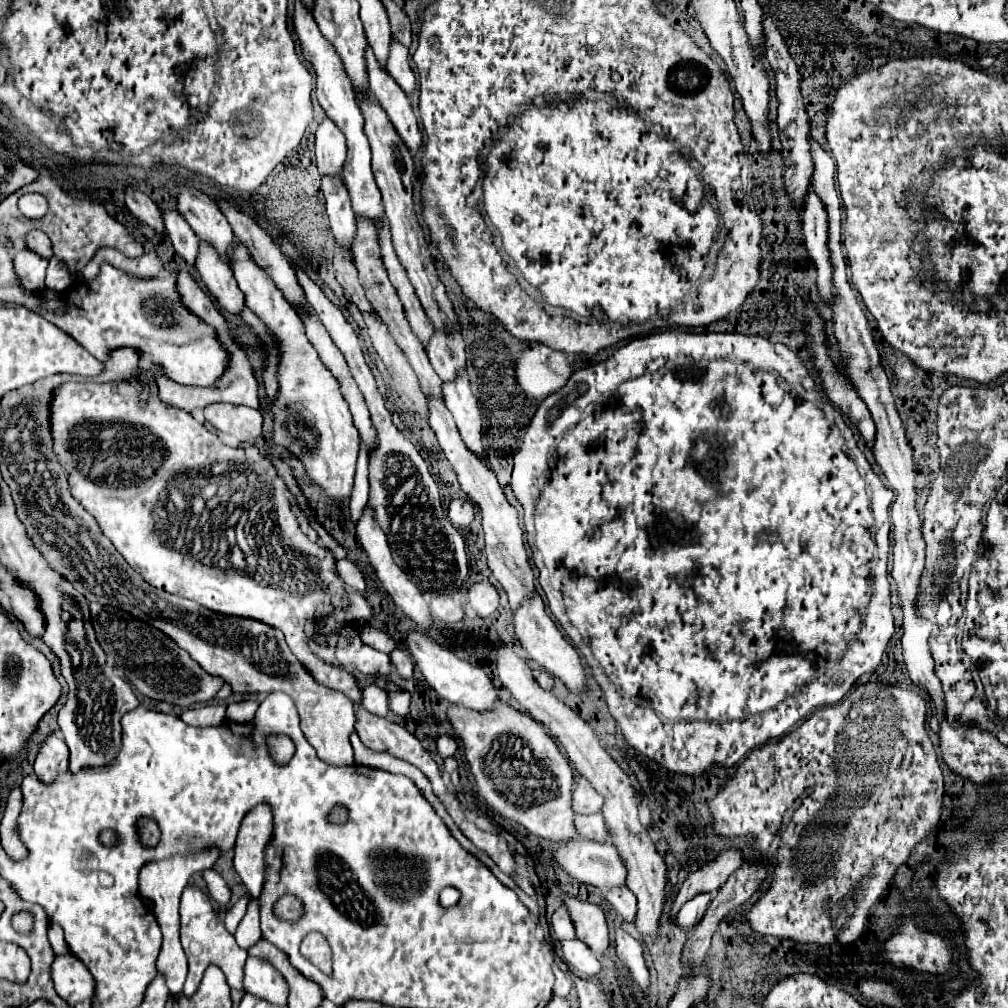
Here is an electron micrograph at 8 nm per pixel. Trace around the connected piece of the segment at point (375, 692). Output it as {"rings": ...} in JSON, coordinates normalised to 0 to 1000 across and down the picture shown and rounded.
{"rings":[[[365,680],[361,686],[361,693],[359,693],[359,699],[373,707],[373,709],[379,709],[379,711],[385,711],[387,709],[387,703],[385,703],[385,688],[381,684],[377,684],[375,680]]]}

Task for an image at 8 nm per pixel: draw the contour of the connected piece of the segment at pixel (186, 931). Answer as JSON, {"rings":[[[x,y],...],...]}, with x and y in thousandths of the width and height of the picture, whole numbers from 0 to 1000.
{"rings":[[[185,878],[185,882],[181,884],[181,894],[179,894],[179,908],[181,908],[181,916],[179,916],[179,934],[181,934],[181,941],[187,949],[187,971],[183,975],[183,987],[192,987],[200,967],[204,963],[204,959],[214,957],[220,961],[224,973],[229,981],[238,982],[241,980],[242,971],[242,955],[246,945],[242,941],[238,941],[232,934],[232,930],[224,924],[222,916],[218,914],[216,906],[212,904],[206,888],[202,884],[198,884],[194,878]]]}

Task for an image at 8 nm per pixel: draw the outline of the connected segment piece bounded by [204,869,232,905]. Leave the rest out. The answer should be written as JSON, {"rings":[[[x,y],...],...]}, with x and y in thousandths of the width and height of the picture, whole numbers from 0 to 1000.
{"rings":[[[204,862],[202,864],[202,872],[204,872],[204,878],[206,878],[206,884],[208,888],[218,896],[218,898],[224,898],[230,890],[230,884],[228,880],[224,878],[224,874],[212,864],[212,862]]]}

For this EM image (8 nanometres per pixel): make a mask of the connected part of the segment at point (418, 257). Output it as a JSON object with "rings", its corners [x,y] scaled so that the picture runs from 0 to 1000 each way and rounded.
{"rings":[[[367,90],[353,92],[353,100],[355,100],[355,106],[361,114],[361,128],[363,128],[363,136],[367,140],[367,146],[369,146],[369,170],[371,170],[371,176],[373,176],[373,184],[379,191],[379,203],[381,203],[383,217],[385,217],[387,227],[389,227],[391,247],[395,251],[395,257],[403,265],[405,275],[407,275],[407,279],[413,287],[413,293],[415,293],[419,305],[423,307],[427,318],[431,320],[431,324],[440,326],[442,322],[446,322],[452,316],[452,311],[448,307],[448,301],[442,293],[442,287],[440,287],[438,279],[433,273],[433,265],[431,265],[429,253],[425,249],[421,229],[415,221],[413,211],[411,211],[411,201],[409,201],[411,162],[409,162],[409,154],[403,148],[403,144],[401,144],[399,136],[395,134],[395,130],[391,128],[387,116],[383,114],[379,104],[375,102],[375,98]]]}

